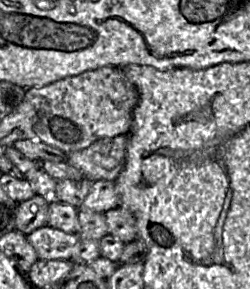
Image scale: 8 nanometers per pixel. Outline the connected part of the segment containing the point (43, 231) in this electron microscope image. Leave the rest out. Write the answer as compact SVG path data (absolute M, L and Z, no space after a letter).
M43 226L27 235L39 259L72 260L75 247L81 240L77 233L66 233L60 229Z

